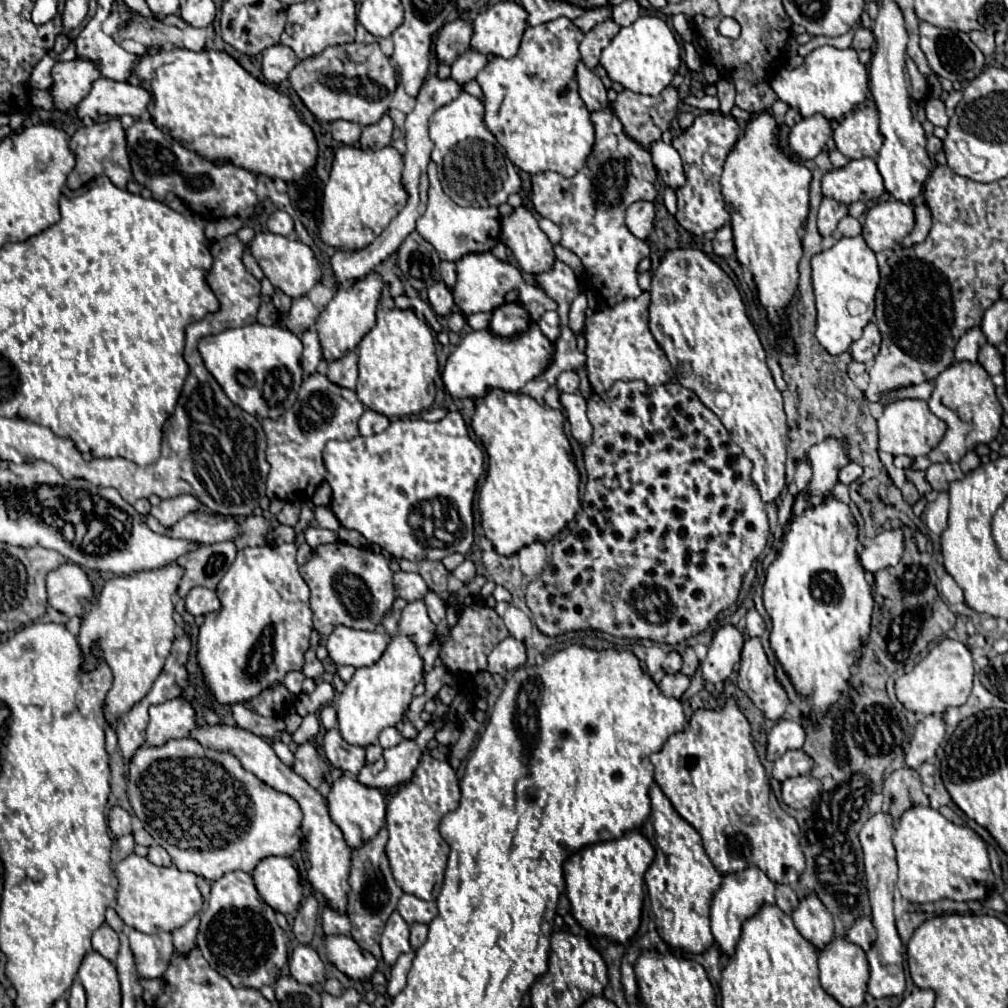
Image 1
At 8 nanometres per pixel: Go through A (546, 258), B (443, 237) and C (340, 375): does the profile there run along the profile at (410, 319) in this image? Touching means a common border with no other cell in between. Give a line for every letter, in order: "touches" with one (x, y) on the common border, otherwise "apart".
A: apart
B: apart
C: touches (357, 365)

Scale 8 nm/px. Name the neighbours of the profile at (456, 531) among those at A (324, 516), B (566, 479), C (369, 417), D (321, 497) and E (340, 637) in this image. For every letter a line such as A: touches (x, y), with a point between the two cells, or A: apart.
A: touches (334, 515)
B: touches (485, 458)
C: touches (376, 433)
D: touches (330, 490)
E: apart

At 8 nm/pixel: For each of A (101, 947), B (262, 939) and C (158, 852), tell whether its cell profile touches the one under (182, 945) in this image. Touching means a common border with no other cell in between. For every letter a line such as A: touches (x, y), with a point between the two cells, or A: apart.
A: apart
B: touches (197, 930)
C: apart

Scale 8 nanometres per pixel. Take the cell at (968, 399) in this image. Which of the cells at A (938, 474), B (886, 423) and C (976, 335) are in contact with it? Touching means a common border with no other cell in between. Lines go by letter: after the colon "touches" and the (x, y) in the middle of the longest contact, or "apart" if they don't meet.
A: touches (937, 462)
B: touches (944, 433)
C: touches (967, 360)

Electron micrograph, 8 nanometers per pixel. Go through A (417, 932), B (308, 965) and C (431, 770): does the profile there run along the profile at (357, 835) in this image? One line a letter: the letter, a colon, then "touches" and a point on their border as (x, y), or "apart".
A: apart
B: apart
C: touches (385, 810)

